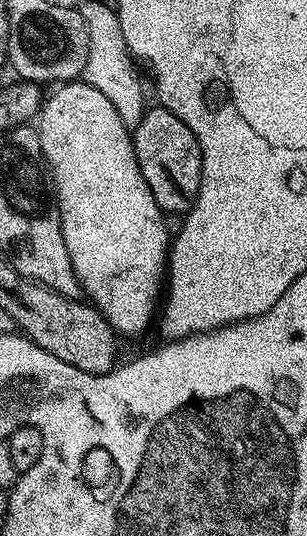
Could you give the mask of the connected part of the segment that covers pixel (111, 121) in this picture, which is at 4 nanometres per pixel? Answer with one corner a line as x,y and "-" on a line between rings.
84,79
59,84
55,89
58,90
42,102
36,128
42,154
49,166
54,196
58,199
60,227
64,247
68,247
68,259
72,259
72,271
76,271
83,294
106,318
115,334
142,333
153,317
155,320
164,293
171,230
166,230
162,208
156,203
148,183
144,183
140,163
136,163
131,130
127,129
124,119
116,115
112,102

